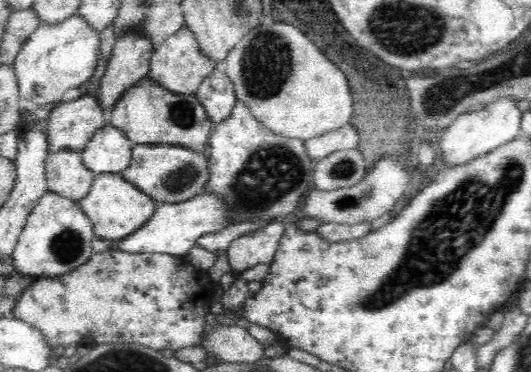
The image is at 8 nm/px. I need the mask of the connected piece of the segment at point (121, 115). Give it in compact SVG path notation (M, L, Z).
M147 78L124 93L110 113L109 125L120 129L134 144L178 145L193 152L207 147L215 126L195 94L174 95Z

